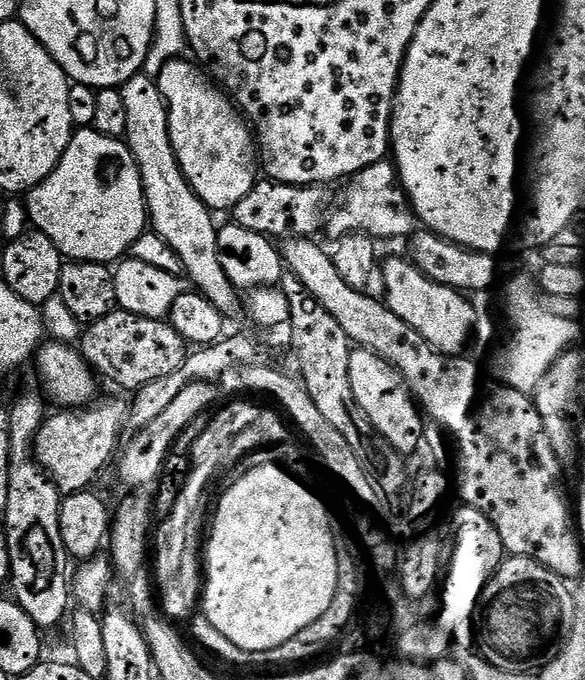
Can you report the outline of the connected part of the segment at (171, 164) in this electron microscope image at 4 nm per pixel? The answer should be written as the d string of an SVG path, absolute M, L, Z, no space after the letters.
M145 74L132 76L120 88L120 93L122 94L122 102L126 105L126 130L124 131L123 139L133 158L135 158L135 164L139 166L139 176L143 180L144 201L148 207L151 229L156 231L170 245L171 249L178 254L181 267L185 275L190 276L189 281L192 284L193 282L195 283L193 284L195 289L203 293L218 311L231 314L236 306L237 308L239 307L240 296L238 290L226 278L221 263L218 261L218 228L217 225L214 226L213 213L201 201L200 196L195 194L183 172L181 172L169 137L170 122L168 121L167 102L164 101L157 81Z

